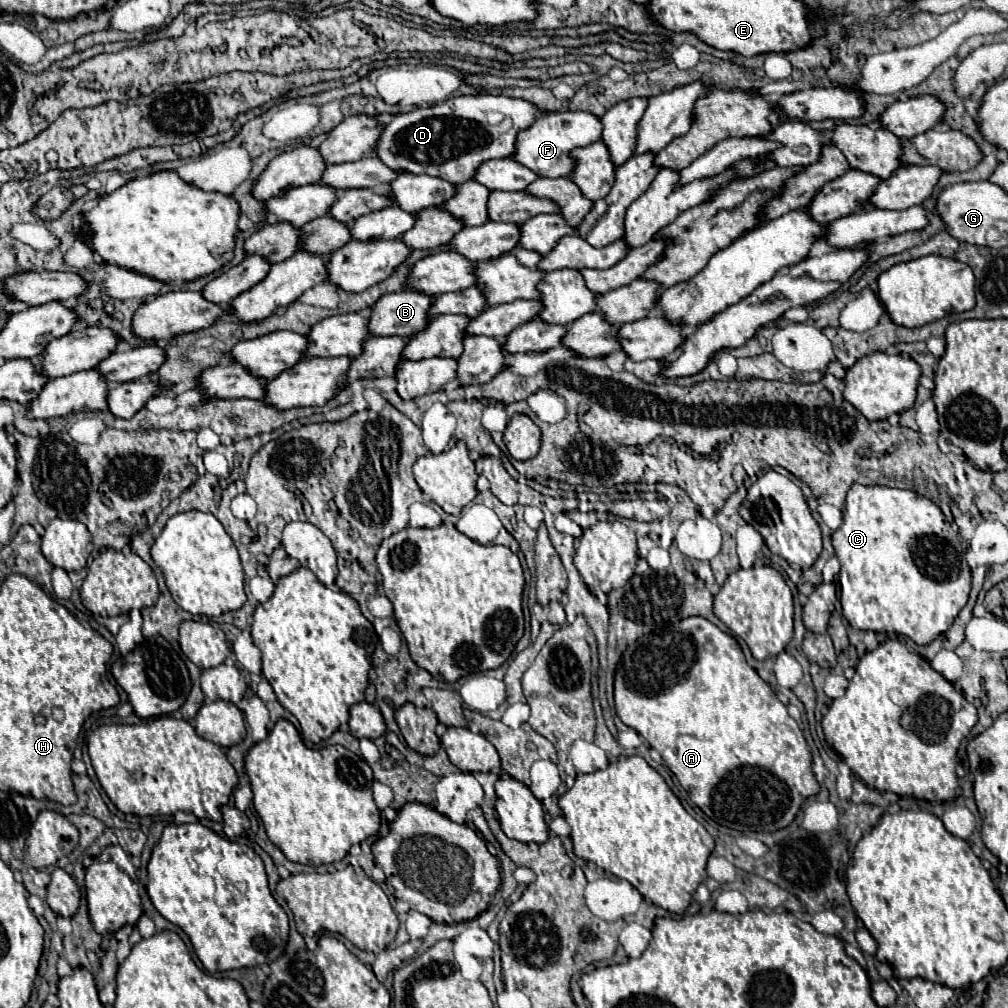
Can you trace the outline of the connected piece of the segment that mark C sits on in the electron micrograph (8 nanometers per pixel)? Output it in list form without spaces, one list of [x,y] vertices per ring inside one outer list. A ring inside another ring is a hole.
[[[851,484],[847,490],[843,524],[833,532],[835,556],[841,562],[839,586],[843,616],[857,630],[897,632],[909,636],[915,644],[927,646],[951,628],[959,608],[967,604],[971,590],[971,572],[965,560],[965,548],[959,534],[951,528],[941,508],[913,490],[889,486]]]

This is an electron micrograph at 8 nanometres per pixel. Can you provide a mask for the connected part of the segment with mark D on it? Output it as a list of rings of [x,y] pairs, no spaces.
[[[477,94],[477,96],[457,96],[449,98],[443,104],[429,106],[429,108],[415,108],[409,114],[397,114],[391,124],[385,126],[383,136],[377,144],[379,158],[399,172],[413,172],[413,174],[429,174],[443,178],[451,184],[463,184],[473,180],[477,168],[491,160],[491,158],[509,158],[515,154],[515,140],[521,130],[527,130],[541,114],[535,104],[519,98],[507,96],[493,96],[493,94]]]

